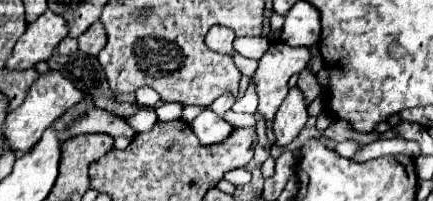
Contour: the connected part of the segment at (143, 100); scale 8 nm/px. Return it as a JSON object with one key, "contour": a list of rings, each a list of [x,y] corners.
{"contour":[[[139,88],[135,92],[135,96],[137,96],[137,102],[141,106],[153,106],[153,104],[157,104],[161,100],[161,96],[153,88]]]}

